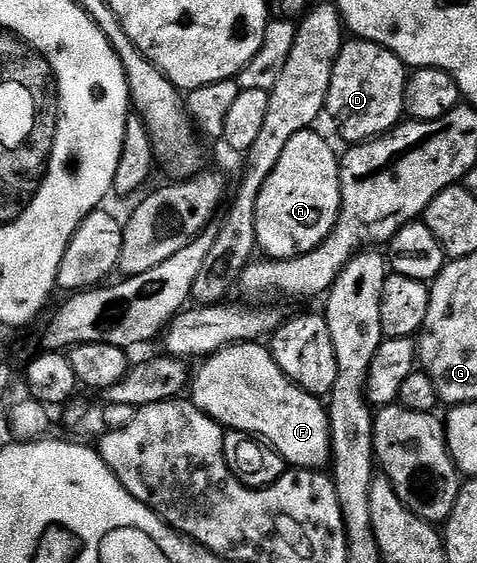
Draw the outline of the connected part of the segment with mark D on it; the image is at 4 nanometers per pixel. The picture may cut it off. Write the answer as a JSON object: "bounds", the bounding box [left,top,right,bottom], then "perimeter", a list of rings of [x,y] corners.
{"bounds":[325,40,408,144],"perimeter":[[[365,40],[350,41],[343,45],[334,65],[332,84],[328,88],[325,113],[334,117],[334,122],[338,125],[338,134],[346,141],[346,144],[357,144],[369,142],[371,138],[379,138],[382,134],[388,134],[403,121],[406,109],[408,67],[390,50],[377,46],[375,42]]]}

